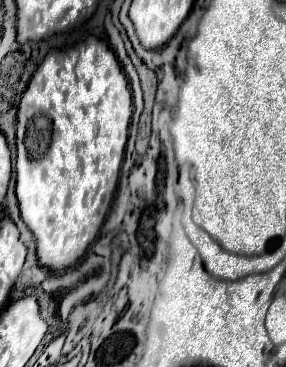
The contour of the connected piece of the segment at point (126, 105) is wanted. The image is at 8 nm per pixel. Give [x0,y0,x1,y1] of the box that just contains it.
[17,37,131,267]

